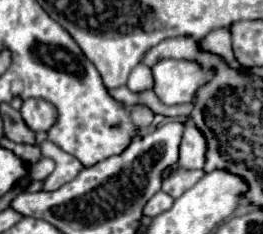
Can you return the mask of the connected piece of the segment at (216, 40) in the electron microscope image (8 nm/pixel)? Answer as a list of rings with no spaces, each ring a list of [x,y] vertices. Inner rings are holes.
[[[217,28],[217,30],[209,32],[209,36],[205,36],[205,38],[199,40],[199,48],[201,48],[203,52],[213,52],[213,54],[221,56],[221,58],[229,64],[229,68],[233,68],[233,70],[243,70],[243,68],[239,68],[239,64],[237,64],[237,60],[235,60],[235,56],[233,56],[231,32],[229,32],[229,28]]]

